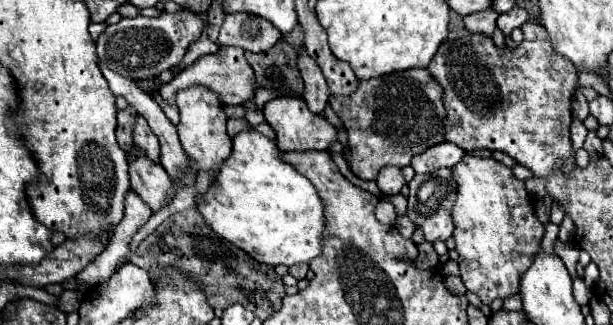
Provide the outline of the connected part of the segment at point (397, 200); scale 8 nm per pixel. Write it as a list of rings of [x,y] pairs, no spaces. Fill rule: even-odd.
[[[383,194],[381,196],[381,199],[390,201],[395,207],[397,215],[399,216],[406,215],[407,198],[404,197],[402,194],[391,195],[391,196]]]

